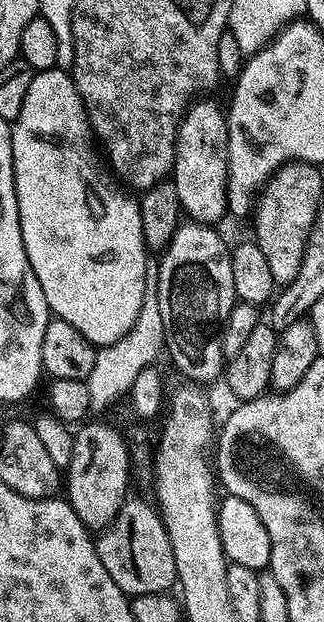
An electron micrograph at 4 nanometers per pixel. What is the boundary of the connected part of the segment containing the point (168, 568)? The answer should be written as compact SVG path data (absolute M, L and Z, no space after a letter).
M126 500L117 518L95 541L99 559L103 559L103 567L107 567L107 575L111 575L111 579L115 579L117 586L130 598L169 593L177 585L175 551L171 551L171 539L161 522L160 512L150 505L143 501Z

